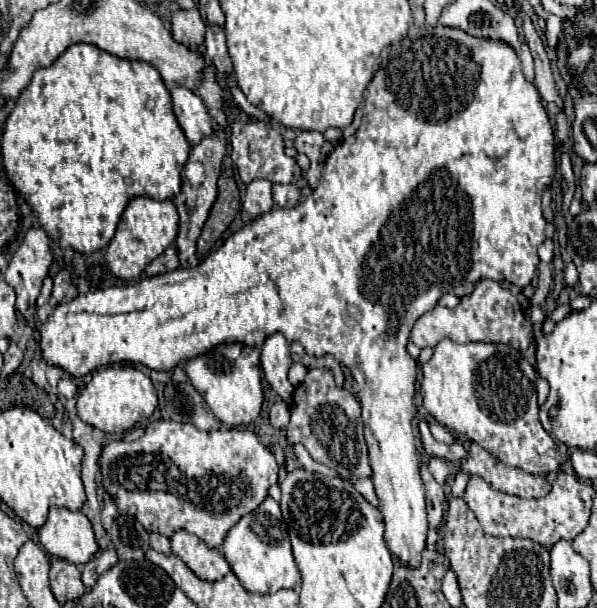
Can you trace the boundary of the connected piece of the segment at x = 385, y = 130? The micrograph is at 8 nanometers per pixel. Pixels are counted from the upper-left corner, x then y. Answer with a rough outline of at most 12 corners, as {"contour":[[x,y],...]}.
{"contour":[[411,31],[313,193],[61,303],[43,359],[273,333],[359,385],[419,567],[413,323],[527,287],[555,135],[517,53]]}

